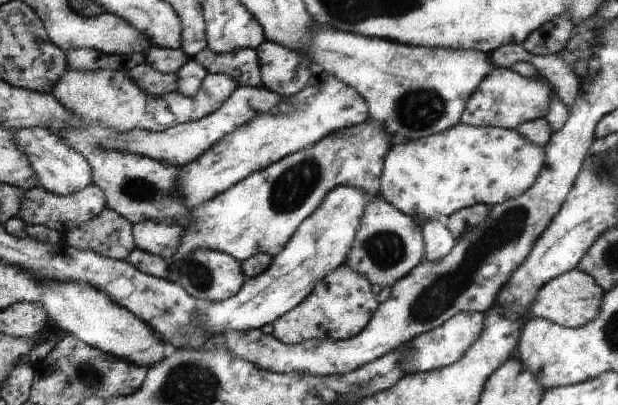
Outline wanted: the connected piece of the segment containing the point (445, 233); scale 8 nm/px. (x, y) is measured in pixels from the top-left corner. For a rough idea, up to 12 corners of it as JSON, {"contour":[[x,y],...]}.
{"contour":[[426,220],[426,260],[440,261],[457,244],[445,220]]}

